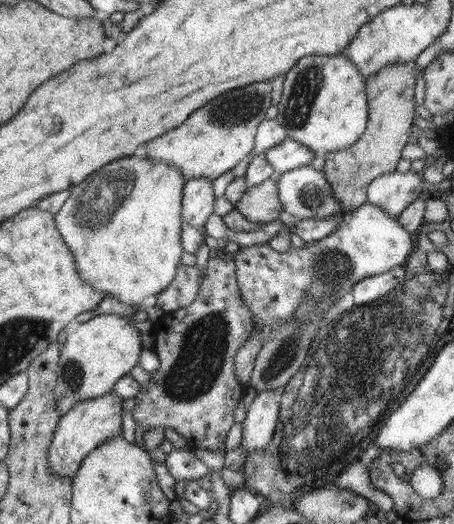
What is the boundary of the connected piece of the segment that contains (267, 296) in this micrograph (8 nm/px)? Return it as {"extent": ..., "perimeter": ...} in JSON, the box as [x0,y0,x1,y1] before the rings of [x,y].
{"extent":[233,202,414,345],"perimeter":[[[365,202],[357,209],[343,212],[337,231],[318,243],[309,243],[308,247],[291,247],[286,252],[275,251],[267,244],[241,248],[233,260],[241,299],[253,314],[254,333],[261,327],[263,345],[270,333],[283,322],[292,320],[296,309],[309,298],[316,299],[318,314],[325,319],[343,295],[352,291],[356,281],[403,266],[414,245],[414,236],[401,227],[397,218]]]}

